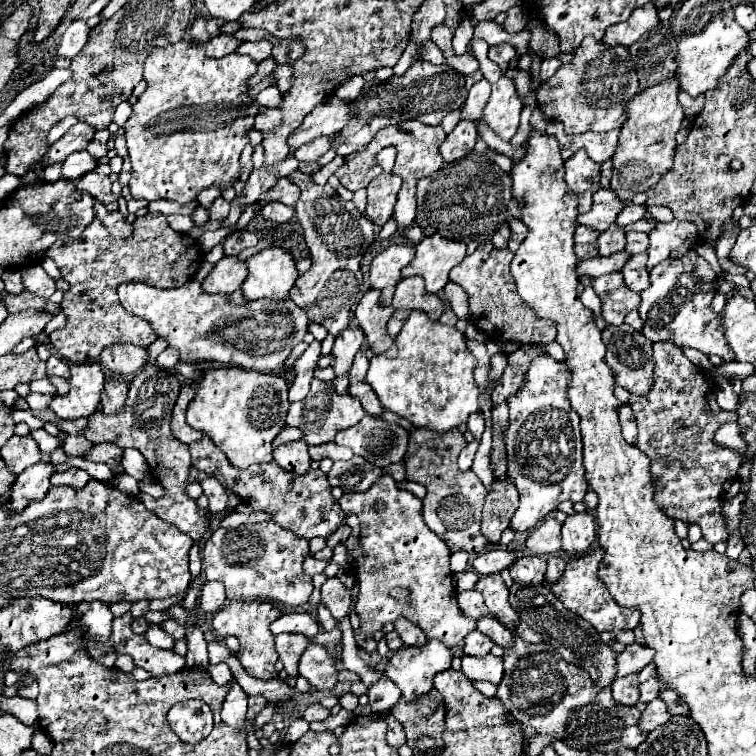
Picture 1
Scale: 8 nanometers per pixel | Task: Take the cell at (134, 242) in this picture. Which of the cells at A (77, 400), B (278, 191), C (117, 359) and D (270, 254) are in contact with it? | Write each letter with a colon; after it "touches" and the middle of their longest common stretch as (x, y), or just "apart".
A: touches (84, 362)
B: apart
C: touches (120, 344)
D: apart

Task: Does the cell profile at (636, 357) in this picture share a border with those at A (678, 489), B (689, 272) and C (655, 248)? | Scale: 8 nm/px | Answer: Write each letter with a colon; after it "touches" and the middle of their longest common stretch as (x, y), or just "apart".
A: touches (652, 374)
B: touches (645, 337)
C: apart

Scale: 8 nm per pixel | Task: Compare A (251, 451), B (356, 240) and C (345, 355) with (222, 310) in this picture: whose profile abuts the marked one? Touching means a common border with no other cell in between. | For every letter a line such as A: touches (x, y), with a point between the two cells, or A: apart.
A: touches (255, 370)
B: touches (300, 307)
C: apart

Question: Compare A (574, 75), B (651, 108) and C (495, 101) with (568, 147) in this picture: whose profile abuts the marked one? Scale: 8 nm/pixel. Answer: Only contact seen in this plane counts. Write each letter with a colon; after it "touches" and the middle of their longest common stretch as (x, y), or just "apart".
A: touches (583, 131)
B: touches (616, 144)
C: apart

